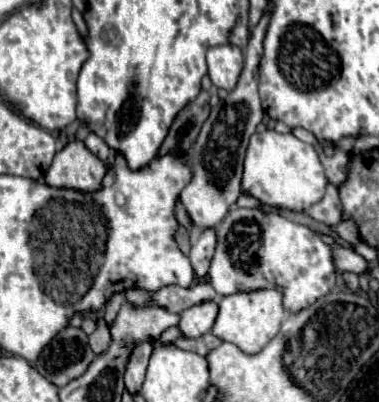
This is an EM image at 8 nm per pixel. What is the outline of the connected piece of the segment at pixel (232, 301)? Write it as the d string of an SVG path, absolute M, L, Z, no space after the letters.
M265 289L263 293L233 293L231 297L223 297L219 301L219 315L215 319L211 333L221 341L237 345L243 353L255 355L279 333L283 319L285 309L281 305L279 291Z

